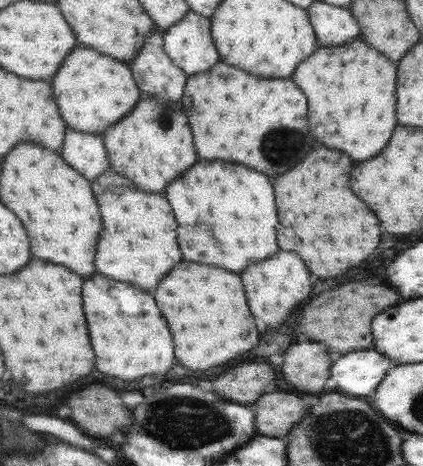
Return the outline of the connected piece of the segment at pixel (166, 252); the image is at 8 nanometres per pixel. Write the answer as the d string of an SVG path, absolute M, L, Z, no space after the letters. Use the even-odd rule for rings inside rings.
M109 168L99 177L93 179L93 190L97 190L97 202L101 202L101 218L103 230L97 244L97 272L109 274L109 278L117 278L119 282L133 282L143 290L155 290L157 282L177 264L181 262L181 250L177 244L177 222L171 212L169 202L161 194L151 194L141 190L130 178L117 174Z

